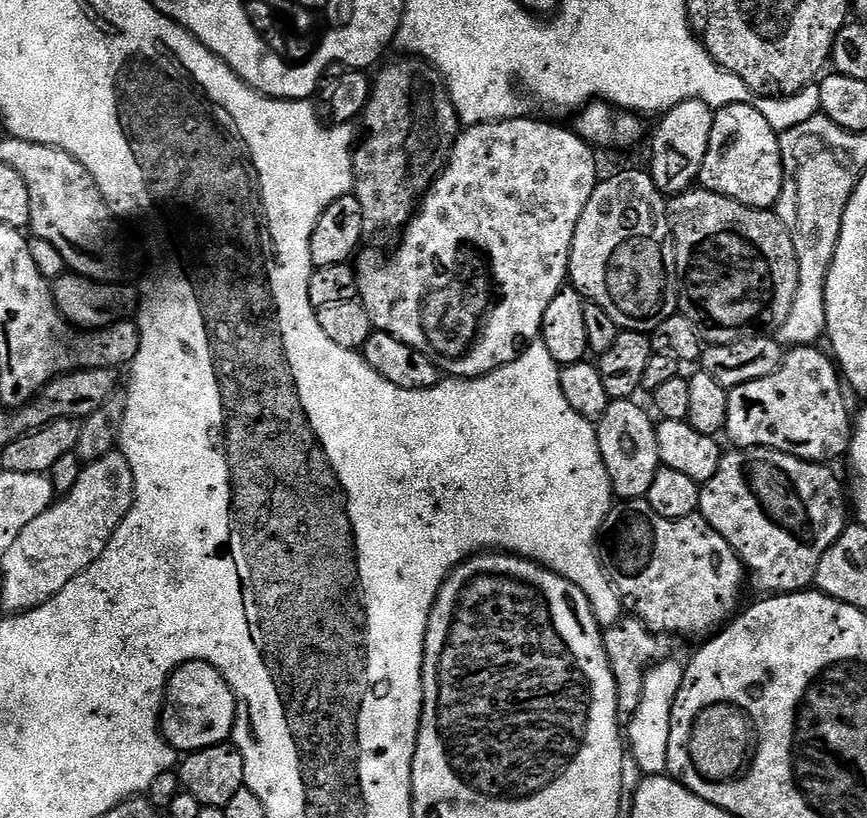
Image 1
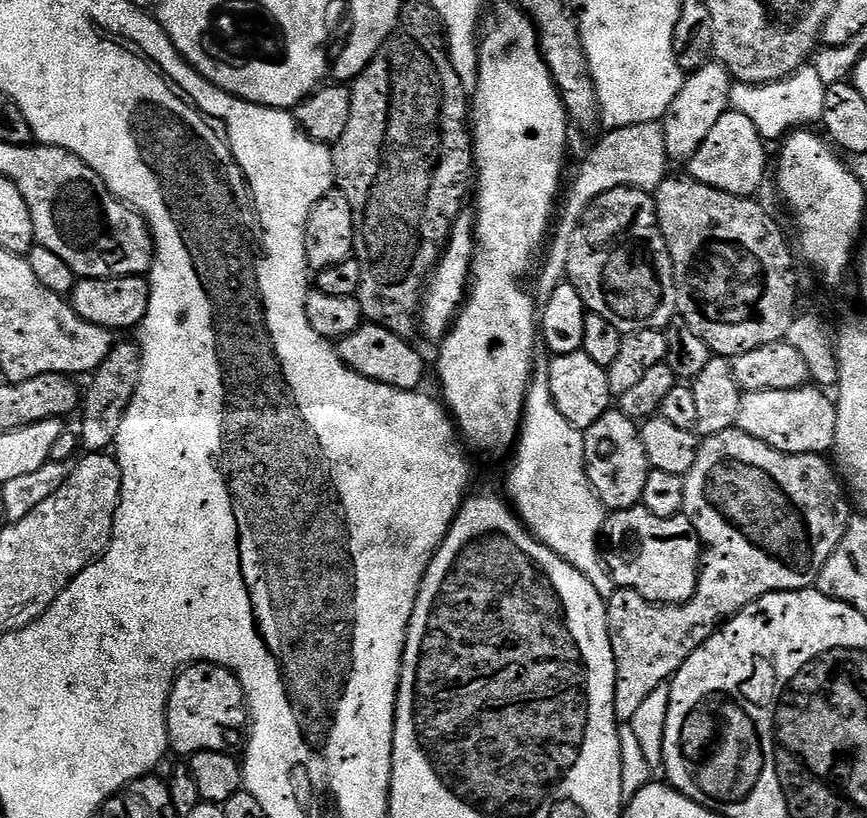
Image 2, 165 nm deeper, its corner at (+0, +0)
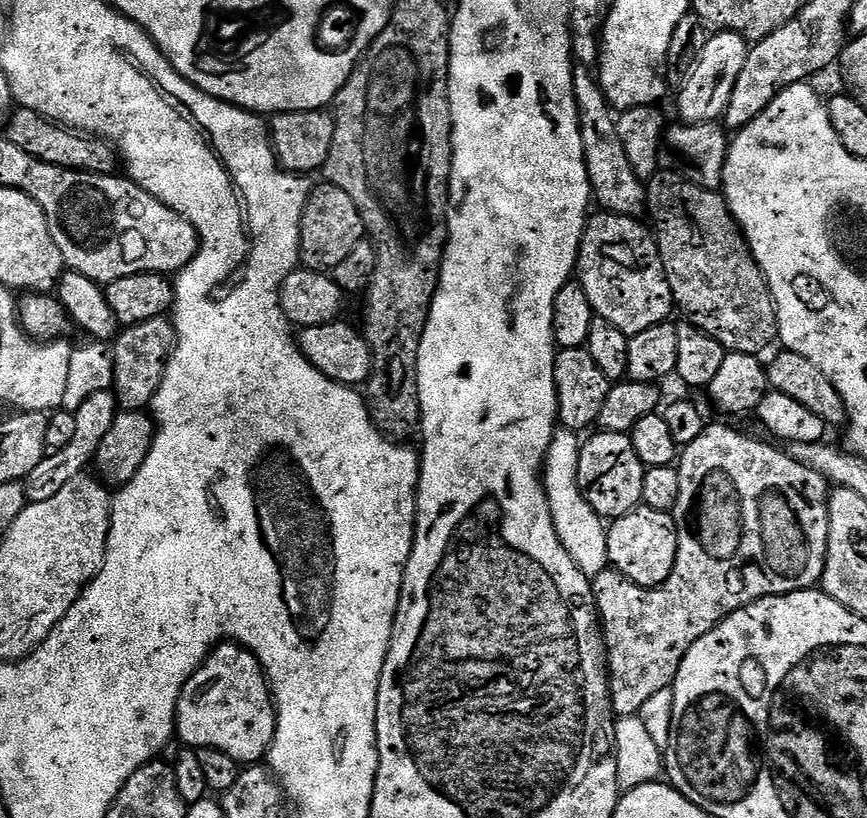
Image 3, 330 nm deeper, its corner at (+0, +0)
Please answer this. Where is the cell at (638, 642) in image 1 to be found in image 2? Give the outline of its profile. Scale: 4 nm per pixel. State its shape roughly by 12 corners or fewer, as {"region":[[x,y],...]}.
{"region":[[739,427],[683,476],[696,593],[606,600],[614,710],[771,592],[811,589],[848,529],[823,455]]}

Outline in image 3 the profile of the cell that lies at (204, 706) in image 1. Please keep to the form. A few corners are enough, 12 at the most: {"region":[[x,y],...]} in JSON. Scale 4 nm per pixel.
{"region":[[216,645],[180,691],[193,750],[256,766],[276,706],[256,655]]}

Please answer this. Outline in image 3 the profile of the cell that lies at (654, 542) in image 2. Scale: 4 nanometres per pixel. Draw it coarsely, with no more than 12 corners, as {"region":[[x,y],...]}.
{"region":[[637,506],[608,528],[608,563],[659,588],[678,554],[671,512]]}

